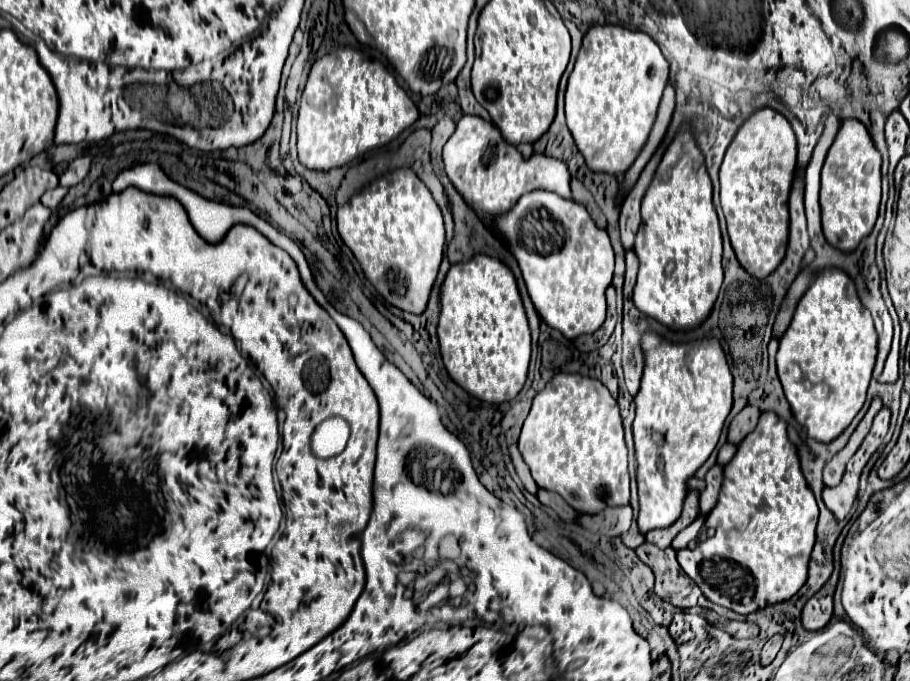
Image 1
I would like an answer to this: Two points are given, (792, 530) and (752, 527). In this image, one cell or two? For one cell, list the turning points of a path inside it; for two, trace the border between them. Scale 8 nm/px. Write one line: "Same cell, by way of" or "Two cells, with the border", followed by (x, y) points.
Same cell, by way of (780, 544), (756, 519)

